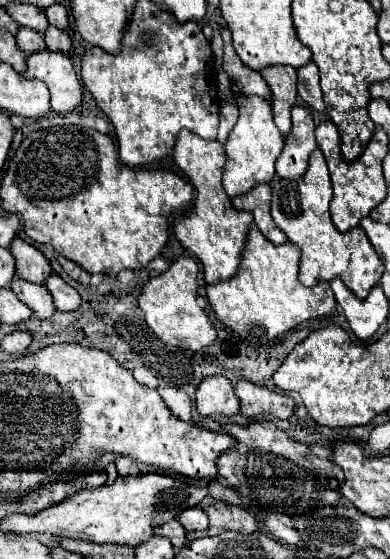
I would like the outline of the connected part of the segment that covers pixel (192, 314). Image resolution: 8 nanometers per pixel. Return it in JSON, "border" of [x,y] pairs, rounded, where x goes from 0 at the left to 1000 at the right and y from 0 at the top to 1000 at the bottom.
{"border":[[[454,460],[433,481],[377,503],[356,528],[356,549],[372,560],[377,581],[392,596],[433,617],[510,628],[551,610],[551,589],[521,553],[505,546],[505,488],[510,478],[495,460]]]}

